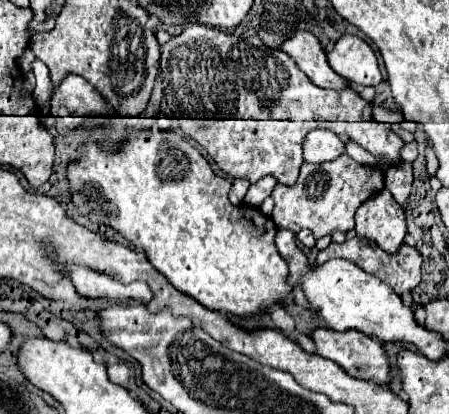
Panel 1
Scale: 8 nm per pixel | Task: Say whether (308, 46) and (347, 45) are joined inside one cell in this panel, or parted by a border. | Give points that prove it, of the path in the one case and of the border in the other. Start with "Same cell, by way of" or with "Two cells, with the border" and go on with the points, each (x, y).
Two cells, with the border (327, 53), (327, 61), (332, 70), (350, 83)

